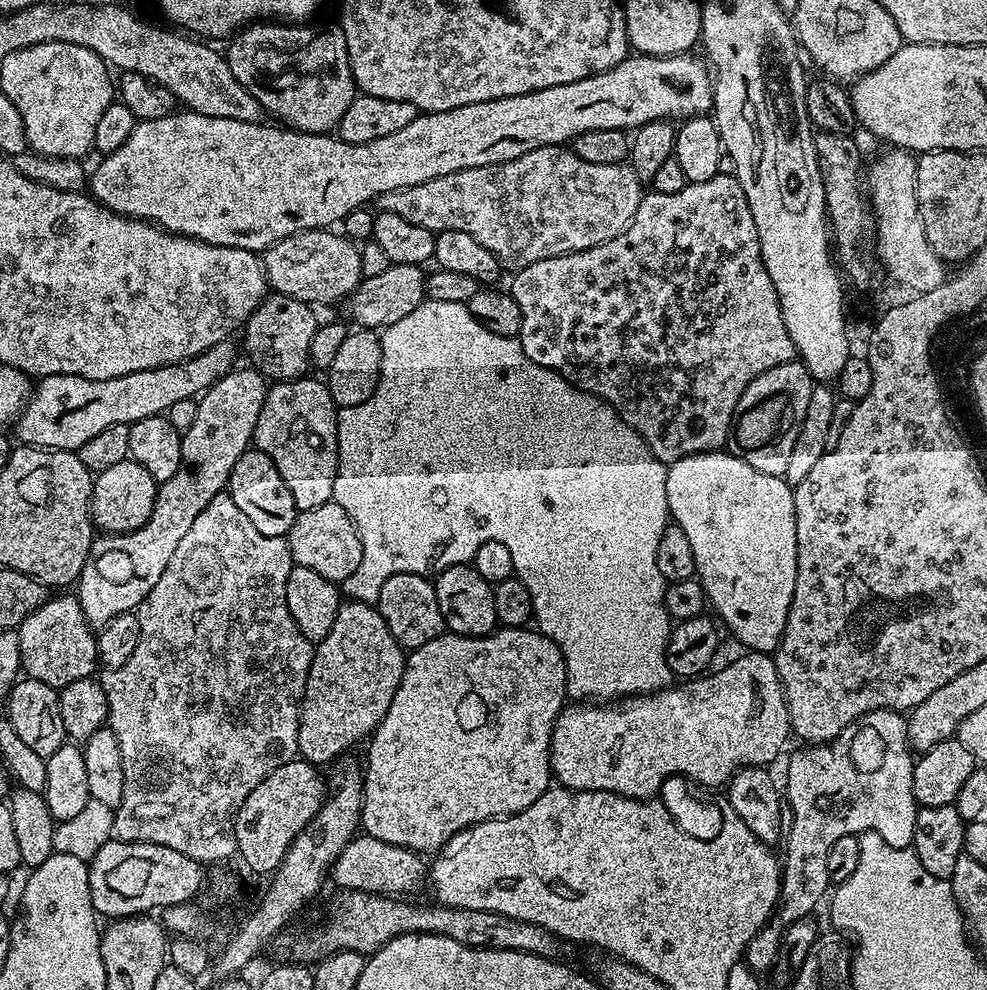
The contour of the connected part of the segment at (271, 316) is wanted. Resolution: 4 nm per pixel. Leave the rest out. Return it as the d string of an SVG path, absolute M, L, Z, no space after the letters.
M280 292L265 295L242 329L244 348L252 359L249 360L251 367L272 382L307 377L310 372L312 343L318 327L318 319L312 312L315 311L298 298L290 298Z

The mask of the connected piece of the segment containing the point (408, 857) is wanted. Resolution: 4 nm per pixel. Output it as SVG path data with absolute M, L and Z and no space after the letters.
M367 834L357 835L356 839L351 840L346 846L346 850L342 850L342 854L338 854L338 858L332 864L330 873L331 883L337 884L337 889L347 890L349 892L373 892L376 896L391 896L393 898L411 897L411 892L416 892L420 887L425 887L426 881L430 876L430 868L426 863L425 857L419 852L412 851L411 848L403 848L402 846L394 846L390 842L382 842L378 838Z

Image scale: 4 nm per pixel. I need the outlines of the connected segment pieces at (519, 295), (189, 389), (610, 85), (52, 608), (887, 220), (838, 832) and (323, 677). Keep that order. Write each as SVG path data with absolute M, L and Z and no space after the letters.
M732 174L715 176L710 178L710 182L685 183L678 194L645 191L640 197L640 205L631 224L622 234L581 252L542 258L542 262L530 262L530 266L519 269L513 276L516 277L512 280L510 291L514 302L518 302L518 310L522 312L518 339L526 358L538 362L538 366L554 370L575 388L604 400L644 439L654 458L661 460L665 466L673 464L675 460L693 456L696 452L723 449L729 443L736 407L746 386L750 386L750 382L754 382L758 374L797 359L794 342L790 334L786 334L786 322L782 322L782 310L778 294L774 290L774 282L762 262L754 214L750 214L746 194Z
M231 339L223 340L180 364L167 364L161 368L138 370L134 374L126 374L118 378L87 380L81 376L71 376L70 374L45 376L33 387L23 412L14 421L16 436L20 439L17 441L30 448L51 448L53 452L79 453L80 448L86 446L86 442L90 442L90 438L94 438L94 434L102 434L102 430L106 430L106 426L130 425L142 418L167 413L168 408L174 406L174 402L199 397L212 385L217 384L226 373L237 367L236 348L232 343Z
M632 54L618 66L578 82L490 102L474 102L454 110L418 114L410 126L402 126L402 130L386 134L386 138L374 138L374 142L365 144L351 144L322 132L298 132L287 126L271 128L265 122L238 122L234 118L210 118L206 114L177 110L166 118L137 122L124 143L107 153L96 169L91 169L90 195L120 216L146 220L166 232L260 254L290 234L339 225L346 214L365 207L367 200L375 201L387 192L430 182L430 178L442 178L442 174L510 162L522 158L522 154L530 154L530 150L564 146L586 130L635 130L655 120L683 122L689 116L711 113L714 77L709 65L697 56Z
M56 594L38 606L20 623L21 664L23 675L29 680L46 682L57 690L70 686L70 682L87 680L98 668L96 655L97 633L86 622L82 606L75 595Z
M907 150L888 151L892 152L882 153L866 168L866 196L874 217L874 256L879 267L888 271L889 278L909 288L909 293L929 292L944 283L946 264L934 254L922 226L916 197L917 157Z
M889 708L882 710L874 710L868 712L865 716L860 716L852 722L850 726L846 726L842 730L842 734L838 734L831 742L827 744L818 744L815 746L804 746L801 752L796 752L788 760L788 792L786 788L786 808L790 813L790 823L786 828L786 839L783 841L784 856L782 852L782 875L780 877L780 898L776 901L776 911L771 921L765 924L764 929L759 932L749 942L748 949L743 954L743 959L749 968L757 974L771 973L777 967L780 958L780 944L784 941L785 929L790 927L794 922L798 922L798 918L806 918L815 913L815 908L819 906L820 899L827 897L830 892L830 881L828 879L828 871L826 870L826 854L830 854L830 846L834 846L834 842L838 842L838 838L846 838L847 836L859 836L861 832L876 832L884 841L895 848L911 848L912 839L914 838L914 822L916 821L916 813L918 805L914 798L914 778L912 777L912 765L914 763L914 753L908 742L908 721L899 712L892 712Z
M345 599L338 610L338 618L334 618L334 626L330 626L330 634L318 641L312 654L310 674L300 702L299 759L328 766L341 759L347 753L344 751L354 747L360 739L371 737L386 710L390 710L390 702L394 702L394 690L398 690L398 682L402 682L405 663L405 649L400 647L394 634L390 634L379 607L363 604L361 600Z

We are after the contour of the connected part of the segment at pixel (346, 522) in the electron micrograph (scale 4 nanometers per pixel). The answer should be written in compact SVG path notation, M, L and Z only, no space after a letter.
M334 502L314 506L314 510L297 511L296 521L292 529L288 531L286 539L290 546L293 565L306 566L310 570L314 570L314 574L322 574L322 578L333 582L343 582L346 578L350 578L354 574L354 570L358 570L358 562L362 562L362 538L354 526L350 514L346 514L346 510L342 510L342 506L338 506Z

